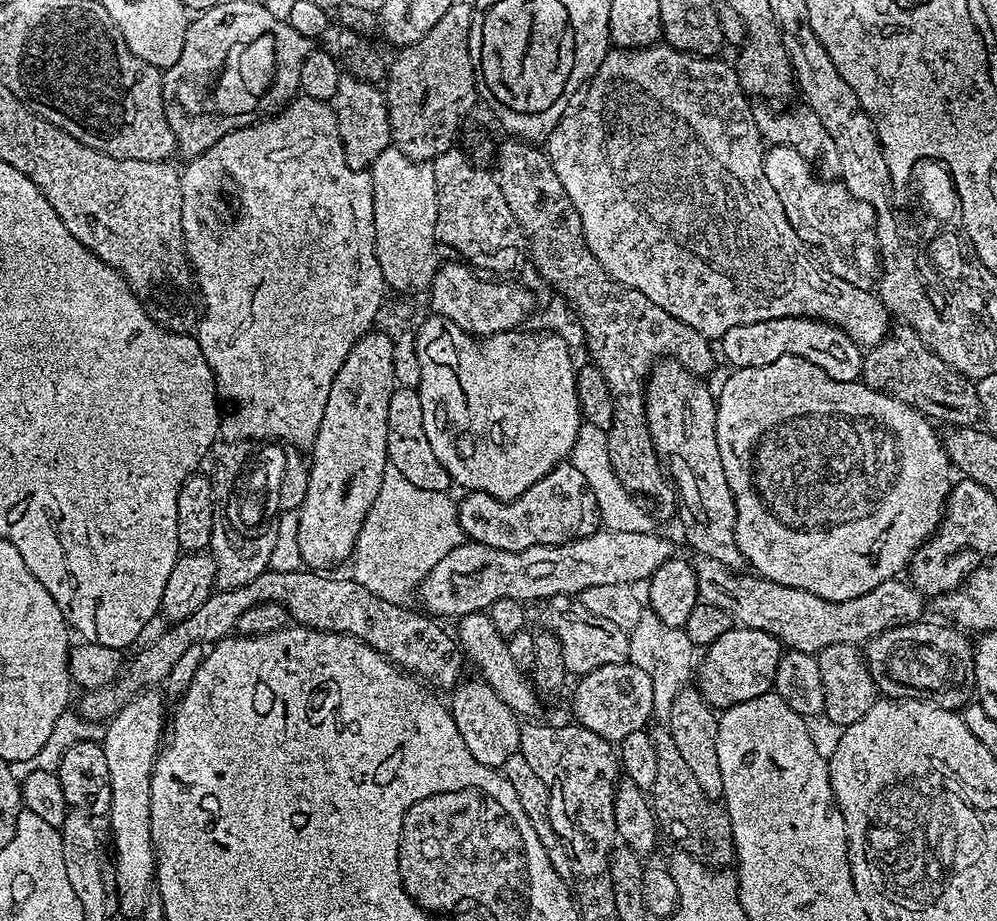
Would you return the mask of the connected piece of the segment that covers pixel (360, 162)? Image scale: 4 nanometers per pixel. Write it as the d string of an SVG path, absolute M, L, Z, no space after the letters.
M344 74L341 75L338 90L333 94L330 103L332 111L336 113L338 134L348 163L353 168L367 169L392 144L387 95L369 80L359 80Z

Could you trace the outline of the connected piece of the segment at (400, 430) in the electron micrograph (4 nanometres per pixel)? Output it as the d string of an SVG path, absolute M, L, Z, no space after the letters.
M396 387L390 394L390 411L386 414L386 442L388 443L388 462L397 468L418 490L448 492L454 481L438 462L430 438L426 438L426 426L422 426L422 398L415 388Z

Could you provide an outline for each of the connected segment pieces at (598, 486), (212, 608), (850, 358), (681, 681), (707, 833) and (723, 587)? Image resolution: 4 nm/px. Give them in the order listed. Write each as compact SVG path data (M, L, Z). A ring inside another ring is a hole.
M587 422L581 423L579 436L570 453L570 463L576 470L581 471L582 476L586 478L587 485L590 486L595 502L599 507L601 525L607 531L622 533L653 531L653 515L650 512L648 514L640 506L641 501L622 486L621 480L614 472L613 462L610 461L608 434L605 429Z
M267 570L254 578L252 582L247 582L244 586L238 586L236 589L226 589L224 591L213 591L206 602L202 602L202 610L190 614L182 622L168 626L162 638L152 646L146 646L139 649L135 654L136 657L127 661L126 667L121 672L118 679L113 682L109 688L99 688L93 692L84 692L81 695L79 713L85 720L99 721L101 718L111 718L128 700L131 700L137 692L144 691L145 688L155 688L163 685L167 681L170 670L174 670L174 662L178 662L179 656L190 647L191 644L203 644L211 646L236 632L236 623L250 606L259 604L280 604L288 609L288 615L295 623L303 624L306 628L317 628L320 632L339 632L346 636L353 636L362 642L366 642L372 648L378 650L384 655L385 660L404 669L405 672L411 672L413 676L421 681L427 682L433 689L451 690L460 683L465 675L464 664L466 657L458 643L457 637L452 636L443 628L439 619L425 614L423 611L415 612L412 606L386 602L378 598L378 594L370 594L366 586L362 586L355 578L348 580L331 580L328 574L321 574L316 570L297 570L294 572L273 572Z
M811 316L774 318L766 322L730 326L730 330L720 337L718 348L722 356L724 351L733 369L770 366L770 362L778 362L778 358L793 356L818 366L818 370L838 382L859 381L864 361L861 345L855 344L838 326L828 324L825 320L814 320Z
M649 608L641 611L638 625L629 629L628 633L627 661L649 675L650 682L653 683L653 715L660 720L667 719L674 698L691 679L696 646L690 642L683 629L666 626Z
M653 723L647 733L650 742L654 742L654 752L658 754L658 771L654 786L650 789L650 803L656 814L657 825L663 831L664 828L668 831L669 838L676 843L675 847L679 851L693 856L710 868L727 869L736 859L736 843L727 811L713 797L703 793L702 786L698 786L694 773L690 766L686 766L686 761L674 743L672 730L667 723Z
M696 556L694 567L698 578L700 600L703 603L718 606L718 610L726 610L726 614L730 614L737 625L754 630L766 630L766 634L778 638L785 649L793 652L815 654L826 646L838 646L839 644L862 646L878 634L896 628L900 624L917 623L923 617L920 615L923 614L924 603L926 603L925 597L917 588L900 578L882 582L878 586L874 586L874 590L870 590L866 594L858 594L858 598L850 598L846 602L830 602L826 598L818 598L818 594L810 594L810 590L782 586L778 582L770 582L764 576L727 568L722 566L722 562L714 562L714 558Z

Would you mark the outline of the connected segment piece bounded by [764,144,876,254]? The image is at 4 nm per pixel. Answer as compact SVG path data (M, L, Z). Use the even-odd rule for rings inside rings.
M773 144L764 153L766 178L774 186L778 202L782 202L790 226L794 226L794 234L798 234L805 246L817 244L821 253L826 254L832 250L832 244L840 244L840 248L848 244L844 232L860 232L868 224L875 228L876 212L865 200L856 200L842 182L831 184L828 180L819 180L812 168L810 161L790 146Z

